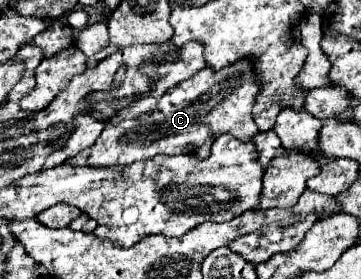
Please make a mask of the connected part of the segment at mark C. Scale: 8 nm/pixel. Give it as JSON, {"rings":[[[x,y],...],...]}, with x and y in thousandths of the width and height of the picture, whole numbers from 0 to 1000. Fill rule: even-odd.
{"rings":[[[690,211],[657,219],[612,254],[579,240],[540,262],[529,283],[490,297],[474,326],[457,326],[435,384],[380,427],[346,427],[324,448],[291,448],[263,505],[263,599],[363,591],[374,577],[418,570],[429,556],[496,556],[529,520],[551,527],[579,484],[651,484],[668,505],[690,505],[712,484],[695,384],[723,319],[701,283],[701,226]]]}

